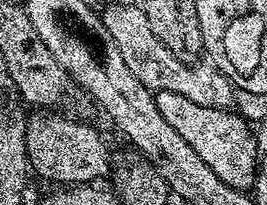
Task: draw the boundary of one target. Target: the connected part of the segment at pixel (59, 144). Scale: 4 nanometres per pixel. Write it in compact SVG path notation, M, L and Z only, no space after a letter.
M34 110L26 117L26 162L31 173L42 180L51 180L54 186L90 186L101 176L109 177L110 144L90 124L81 124L78 120L69 120L54 110Z

